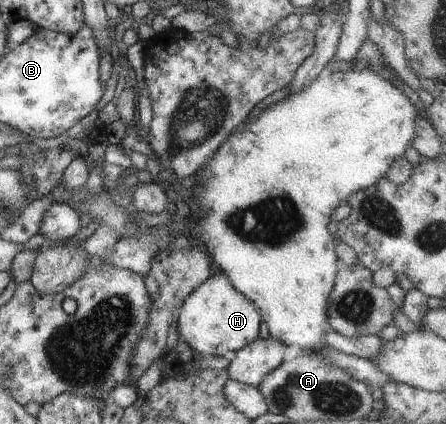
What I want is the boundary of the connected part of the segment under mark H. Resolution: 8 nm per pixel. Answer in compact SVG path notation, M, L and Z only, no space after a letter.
M217 270L183 301L177 331L179 340L201 356L224 356L227 351L239 352L245 345L257 341L261 322L254 304L233 288L227 275Z

